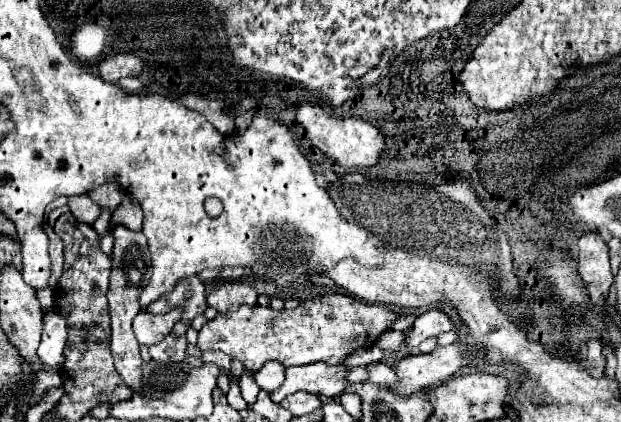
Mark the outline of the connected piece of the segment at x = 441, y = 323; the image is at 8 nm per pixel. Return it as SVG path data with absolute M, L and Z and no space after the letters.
M432 309L432 311L426 311L424 315L416 317L412 329L406 333L406 349L414 355L418 353L418 345L428 339L428 337L434 337L442 331L450 331L454 325L450 321L450 317L446 313L442 313L440 309Z

